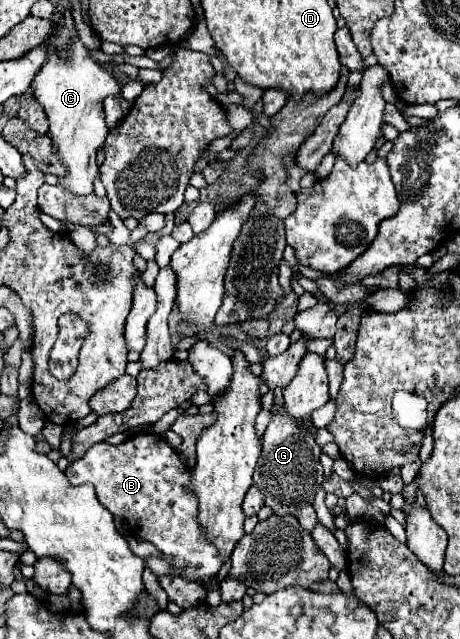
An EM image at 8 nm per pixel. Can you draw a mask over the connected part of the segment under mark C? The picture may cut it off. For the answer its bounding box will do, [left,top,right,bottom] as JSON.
[32,20,120,196]

